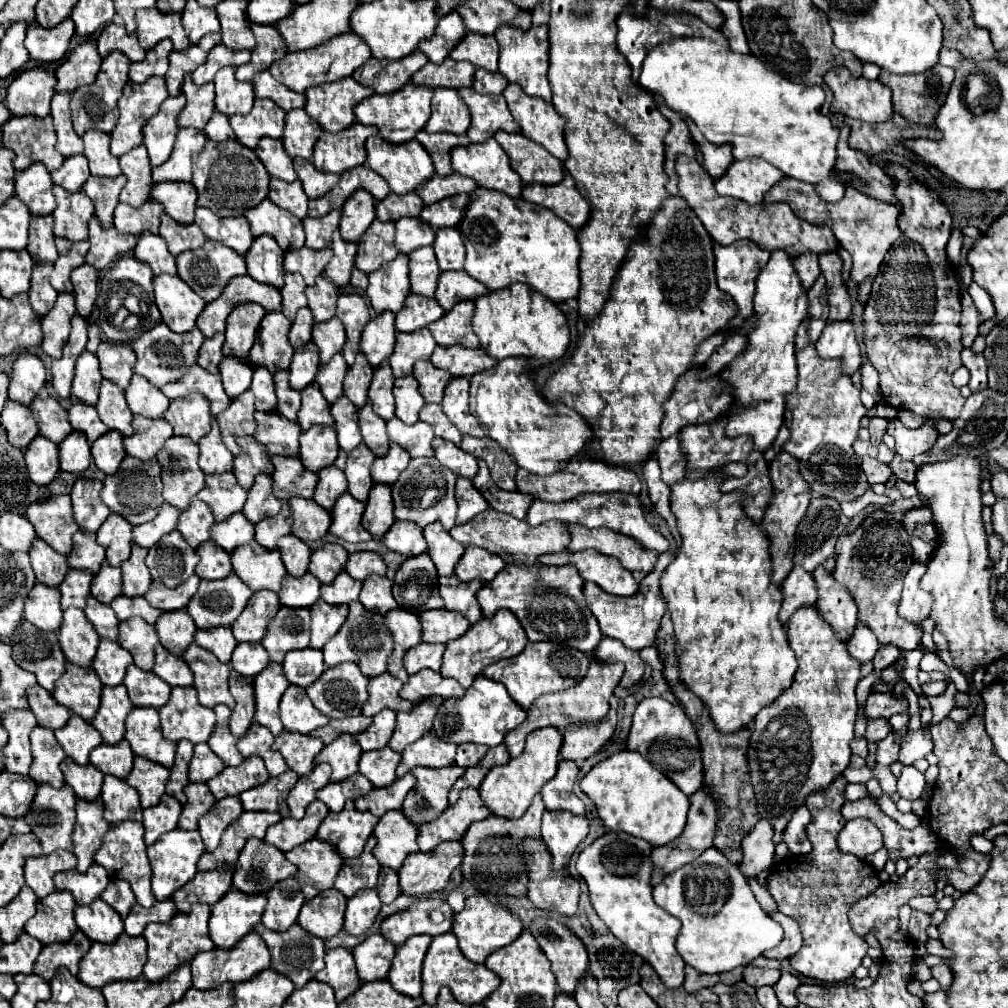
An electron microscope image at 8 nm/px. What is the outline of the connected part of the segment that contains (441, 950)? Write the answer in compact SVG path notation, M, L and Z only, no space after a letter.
M445 932L443 936L433 938L433 942L427 950L425 962L423 962L423 994L421 996L427 1004L435 1004L441 986L449 986L453 996L465 1006L481 1004L491 992L495 992L499 988L499 984L501 984L501 978L495 972L491 972L485 964L469 962L463 956L463 952L459 952L457 938L453 932Z

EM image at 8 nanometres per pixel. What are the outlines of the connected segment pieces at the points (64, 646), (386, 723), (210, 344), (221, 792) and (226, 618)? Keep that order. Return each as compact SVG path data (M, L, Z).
M67 608L63 612L63 624L57 634L61 634L59 644L69 662L85 668L91 666L91 660L97 652L99 636L83 610Z
M381 710L373 716L373 724L355 736L355 740L361 744L363 750L377 750L389 744L389 738L395 730L395 712Z
M219 334L219 336L211 336L211 338L205 338L203 348L201 348L201 352L199 352L197 364L199 364L201 368L205 368L207 372L211 372L211 374L219 372L219 362L221 362L221 358L223 358L223 352L221 352L223 340L225 340L223 334Z
M251 756L251 758L245 758L243 764L239 764L237 768L225 766L223 772L219 772L207 782L207 786L211 788L213 796L219 800L219 798L237 796L249 788L255 788L263 784L267 778L269 778L269 772L263 760L259 756Z
M235 574L213 582L201 580L199 592L187 604L187 612L201 630L231 626L245 608L251 594L253 592Z

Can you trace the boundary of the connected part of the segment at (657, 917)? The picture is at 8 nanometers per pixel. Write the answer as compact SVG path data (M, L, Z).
M607 832L579 852L577 870L589 886L589 898L597 916L607 924L613 936L649 962L667 988L679 988L685 980L685 962L675 950L681 922L659 908L651 896L651 850L651 844L645 840L627 836L625 832Z

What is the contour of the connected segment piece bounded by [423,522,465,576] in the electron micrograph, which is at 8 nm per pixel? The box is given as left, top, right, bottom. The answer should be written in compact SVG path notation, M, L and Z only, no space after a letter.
M439 522L429 524L423 532L427 540L427 552L433 558L439 576L451 576L455 570L455 564L465 552L465 546L453 540L451 534L445 532Z

